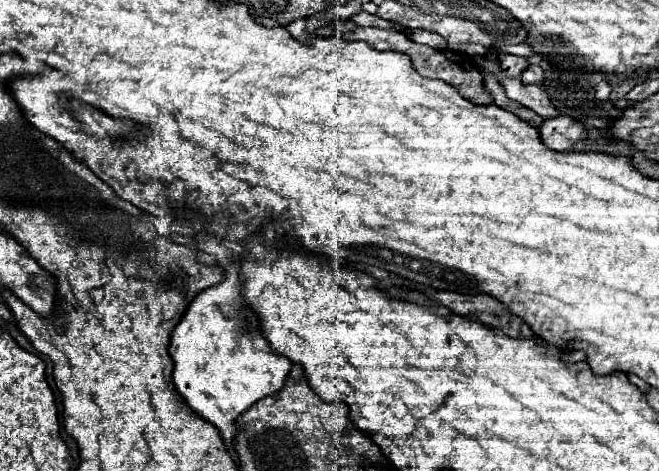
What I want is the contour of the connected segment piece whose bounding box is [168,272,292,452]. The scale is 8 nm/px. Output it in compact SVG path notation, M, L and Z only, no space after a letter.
M236 272L200 292L180 324L170 336L170 356L174 360L172 380L186 404L212 426L218 428L226 446L234 452L234 438L240 432L238 418L258 400L278 392L292 368L292 362L270 350L266 338L258 330L256 314L240 296L240 280Z

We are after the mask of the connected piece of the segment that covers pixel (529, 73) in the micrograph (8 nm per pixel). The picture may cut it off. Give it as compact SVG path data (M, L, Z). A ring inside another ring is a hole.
M530 64L530 66L528 66L528 70L522 74L522 82L524 82L524 84L528 84L528 82L536 82L536 84L544 82L542 68L540 68L538 64Z

